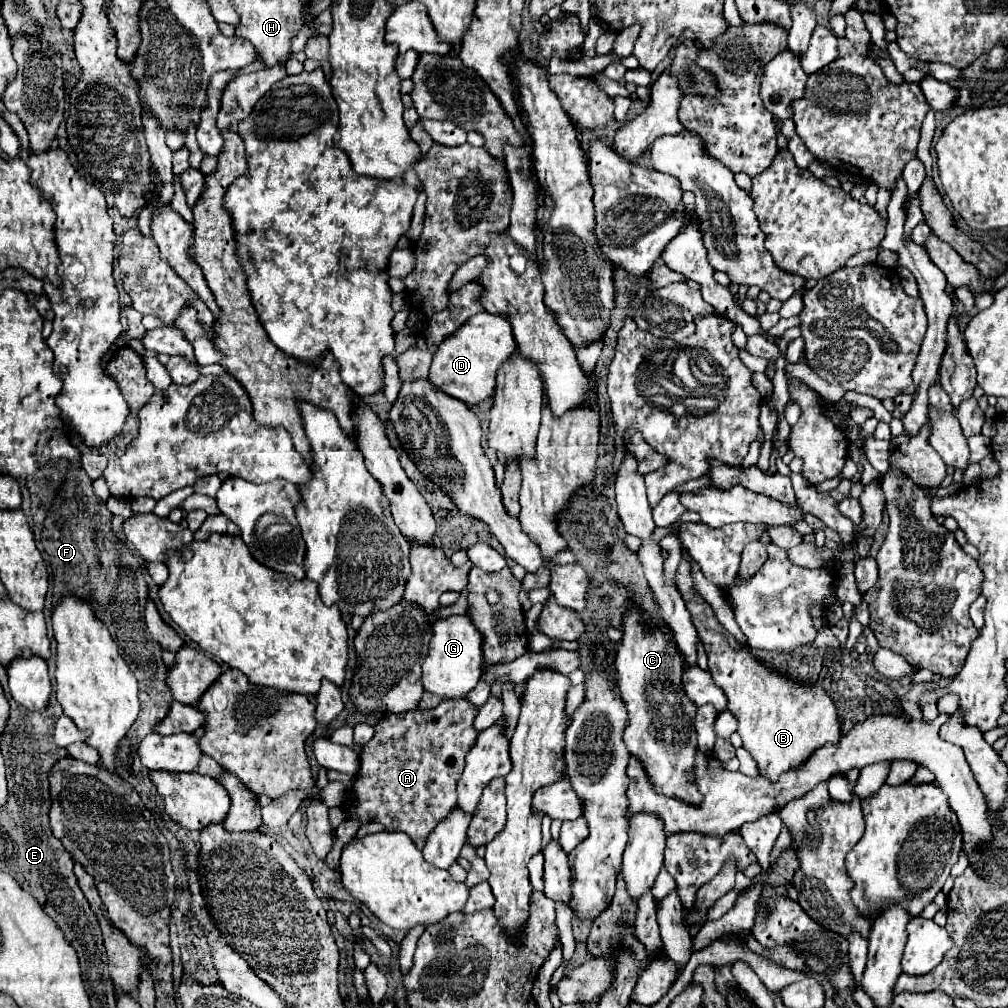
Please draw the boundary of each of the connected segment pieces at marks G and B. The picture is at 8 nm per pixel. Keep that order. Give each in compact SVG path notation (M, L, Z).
M467 614L441 618L433 624L433 638L427 660L423 662L423 688L439 698L465 698L481 678L481 634Z
M683 552L683 560L677 570L677 586L687 602L689 612L693 614L693 624L699 632L699 638L705 644L705 652L709 656L709 672L715 684L727 696L727 710L739 722L739 736L743 740L743 748L755 758L761 776L769 782L777 782L783 772L795 770L797 766L805 764L809 756L823 744L839 744L841 740L841 724L837 708L831 696L825 696L825 690L819 686L801 686L779 672L765 668L759 664L749 648L743 648L731 634L719 626L717 618L713 616L711 608L697 600L697 592L691 586L687 566L687 552Z

